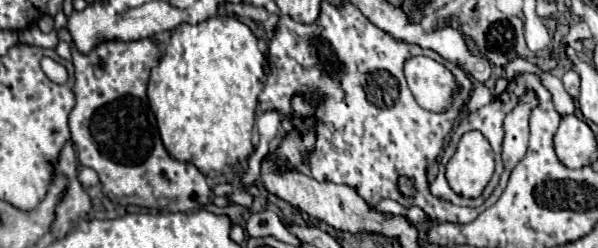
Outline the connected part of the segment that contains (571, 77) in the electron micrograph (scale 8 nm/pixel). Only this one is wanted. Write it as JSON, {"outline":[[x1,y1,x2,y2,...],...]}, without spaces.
{"outline":[[568,70,568,72,564,74,562,82,564,82,564,88,566,88,566,92,568,92,568,94,572,94,572,96,578,96,580,78,578,78,578,74,576,74,574,70]]}

